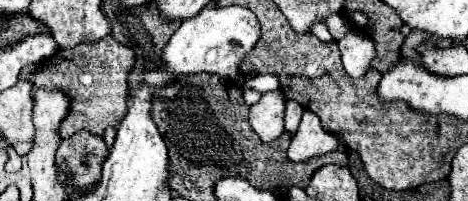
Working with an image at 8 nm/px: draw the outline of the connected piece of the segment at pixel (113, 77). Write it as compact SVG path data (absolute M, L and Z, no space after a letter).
M105 37L97 43L81 43L71 49L59 49L51 59L21 69L19 79L29 79L33 89L61 89L69 101L71 109L59 125L59 137L69 139L77 131L91 131L93 135L103 135L111 125L119 125L125 115L127 97L127 77L135 63L135 55L125 45L117 43L113 37Z

